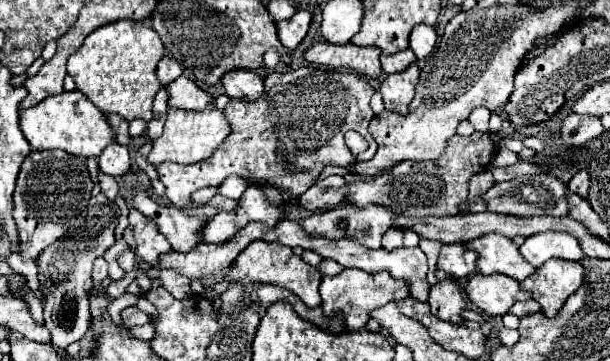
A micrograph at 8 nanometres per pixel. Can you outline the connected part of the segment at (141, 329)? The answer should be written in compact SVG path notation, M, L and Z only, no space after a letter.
M150 323L144 324L142 326L132 327L130 328L130 331L136 338L145 341L150 341L155 334L155 329Z

